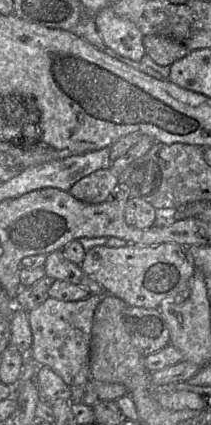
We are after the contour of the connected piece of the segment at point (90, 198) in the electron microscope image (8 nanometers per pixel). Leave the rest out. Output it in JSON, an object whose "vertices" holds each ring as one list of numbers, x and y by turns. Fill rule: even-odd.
{"vertices":[[109,168,99,169,77,181,68,192,79,201,98,204,106,201,119,183,120,177]]}

